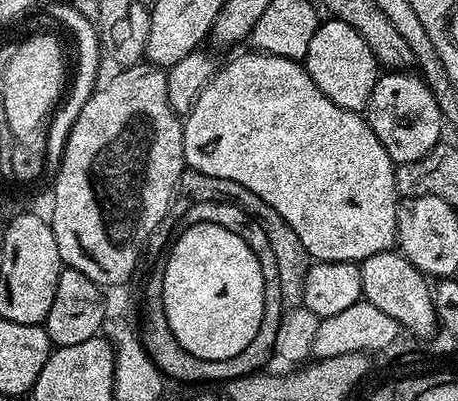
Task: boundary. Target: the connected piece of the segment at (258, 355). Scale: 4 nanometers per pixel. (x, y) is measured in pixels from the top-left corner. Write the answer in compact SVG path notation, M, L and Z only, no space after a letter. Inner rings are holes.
M244 210L238 212L238 234L240 234L240 238L244 238L244 242L248 242L248 250L252 250L252 254L256 254L264 274L266 309L262 315L260 330L256 330L256 338L252 338L252 342L248 342L248 346L244 346L244 350L240 350L242 360L234 360L234 364L194 364L194 360L190 360L190 364L162 364L159 372L162 373L163 377L170 379L171 376L172 379L183 380L186 384L202 384L205 380L225 382L233 380L235 376L255 375L263 366L269 365L266 364L269 360L272 360L276 330L280 326L284 311L282 295L280 294L280 277L276 275L276 258L272 254L272 245L268 243L268 234L264 234L264 226L260 226L260 222L256 222L248 214L244 214Z

